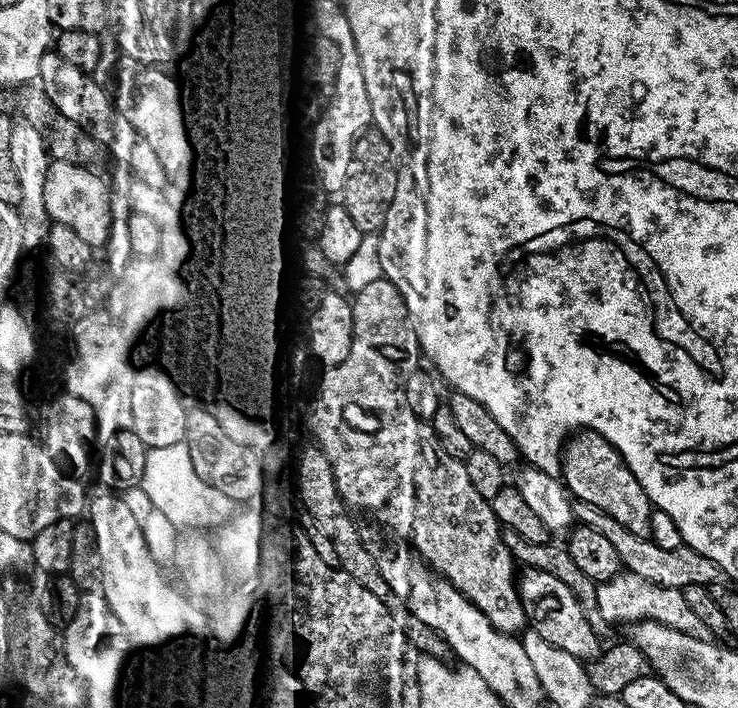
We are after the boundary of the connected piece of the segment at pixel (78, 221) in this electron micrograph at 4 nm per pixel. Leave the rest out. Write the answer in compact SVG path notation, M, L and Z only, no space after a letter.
M52 160L47 172L44 202L49 219L70 226L93 248L100 248L106 243L114 214L110 210L109 185L92 170L85 165Z

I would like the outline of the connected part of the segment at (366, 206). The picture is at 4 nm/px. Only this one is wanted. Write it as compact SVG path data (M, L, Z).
M369 126L357 135L350 157L350 168L342 189L342 203L346 214L354 218L354 223L362 233L379 233L386 222L390 202L394 202L394 190L398 186L398 160L392 156L395 155L390 142L386 142L384 135L375 126Z

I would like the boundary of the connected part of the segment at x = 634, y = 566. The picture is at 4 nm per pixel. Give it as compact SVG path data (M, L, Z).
M576 500L574 516L579 523L598 530L598 534L606 534L606 538L610 538L610 542L614 542L614 546L618 550L621 565L627 571L638 574L638 578L646 578L646 582L654 582L663 588L683 590L691 584L711 586L721 579L720 567L710 558L698 554L698 550L687 546L664 550L647 535L639 536L638 533L631 532L631 527L628 524L618 522L616 517L606 515L599 508L595 508L592 503L587 504L581 500Z

